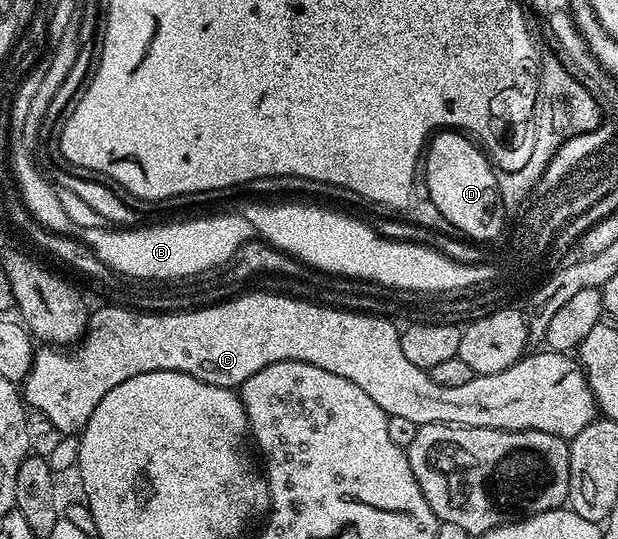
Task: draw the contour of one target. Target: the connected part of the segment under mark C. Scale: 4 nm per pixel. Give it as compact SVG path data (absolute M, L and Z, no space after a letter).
M242 293L236 298L230 298L227 302L221 302L218 306L208 306L202 310L189 310L186 314L143 314L140 310L116 304L101 306L98 310L94 309L89 315L89 325L86 326L85 333L81 335L76 344L70 345L68 348L41 348L45 350L38 349L34 353L33 367L23 383L24 401L32 409L34 406L58 430L58 435L73 436L85 429L87 420L91 416L91 412L95 412L99 400L103 400L103 396L107 396L107 392L111 392L111 388L123 384L123 380L127 380L131 376L139 376L156 370L170 370L171 372L190 374L207 384L239 388L248 378L255 376L255 372L259 372L271 364L306 362L323 368L323 372L335 372L335 376L343 376L347 380L351 380L351 384L363 388L363 392L367 392L367 396L371 396L371 400L375 400L375 404L379 404L379 408L383 408L383 412L389 417L403 416L404 419L413 420L417 427L426 426L427 424L447 424L448 426L482 426L483 428L495 428L496 430L538 430L539 432L551 432L551 436L559 436L560 438L571 440L579 432L583 432L583 428L587 428L587 424L591 424L599 416L597 401L591 392L589 381L585 378L585 372L581 369L581 363L577 361L576 357L560 350L541 348L538 349L541 350L538 354L526 353L515 365L503 372L478 374L471 380L467 380L467 384L456 388L443 388L443 384L435 384L435 380L431 380L427 370L419 368L415 364L411 364L411 360L407 360L407 355L403 352L403 344L401 343L401 330L398 327L393 327L388 322L390 320L388 317L376 314L353 314L350 310L322 306L300 296L288 298L285 294L244 294Z

